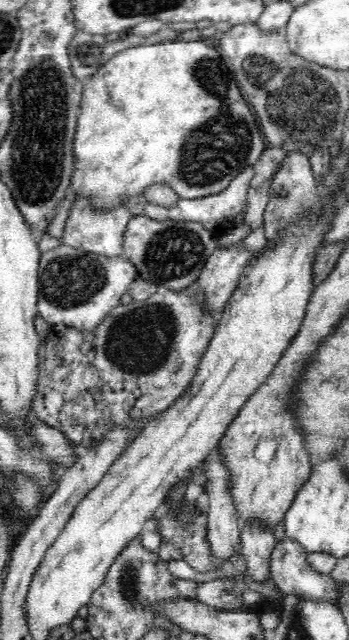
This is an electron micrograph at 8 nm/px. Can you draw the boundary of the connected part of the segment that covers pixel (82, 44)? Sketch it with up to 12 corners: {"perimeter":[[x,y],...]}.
{"perimeter":[[78,30],[70,62],[78,80],[92,78],[132,44]]}

